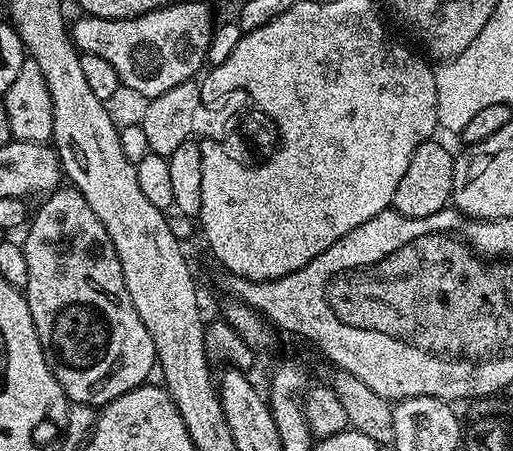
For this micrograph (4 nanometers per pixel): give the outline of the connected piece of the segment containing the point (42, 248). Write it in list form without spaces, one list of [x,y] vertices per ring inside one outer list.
[[[59,187],[43,201],[46,202],[39,207],[35,217],[33,214],[32,220],[25,230],[25,233],[27,232],[26,241],[21,242],[24,259],[28,259],[28,283],[24,290],[28,311],[32,311],[32,323],[36,323],[36,335],[42,344],[48,367],[52,371],[52,375],[56,375],[67,398],[78,405],[101,407],[112,399],[132,391],[136,386],[147,384],[151,380],[150,372],[155,372],[158,359],[156,347],[152,343],[152,335],[148,335],[148,327],[144,327],[140,315],[136,315],[136,307],[132,307],[132,295],[128,295],[128,287],[124,283],[124,271],[120,267],[120,259],[116,255],[112,239],[108,235],[108,231],[104,231],[104,223],[100,223],[100,219],[96,219],[96,211],[92,211],[92,207],[88,207],[88,199],[84,199],[84,195],[76,188]]]

